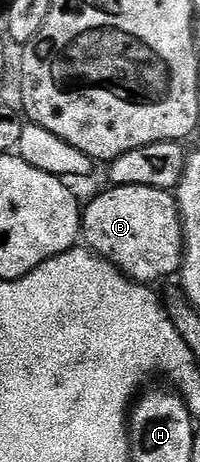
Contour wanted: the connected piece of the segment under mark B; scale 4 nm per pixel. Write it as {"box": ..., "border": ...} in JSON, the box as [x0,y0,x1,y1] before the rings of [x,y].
{"box":[82,185,184,283],"border":[[[112,185],[105,193],[98,194],[89,205],[83,206],[82,241],[96,256],[108,261],[129,281],[153,283],[152,281],[160,281],[163,277],[175,278],[184,261],[184,232],[175,196],[169,190],[158,187]]]}

